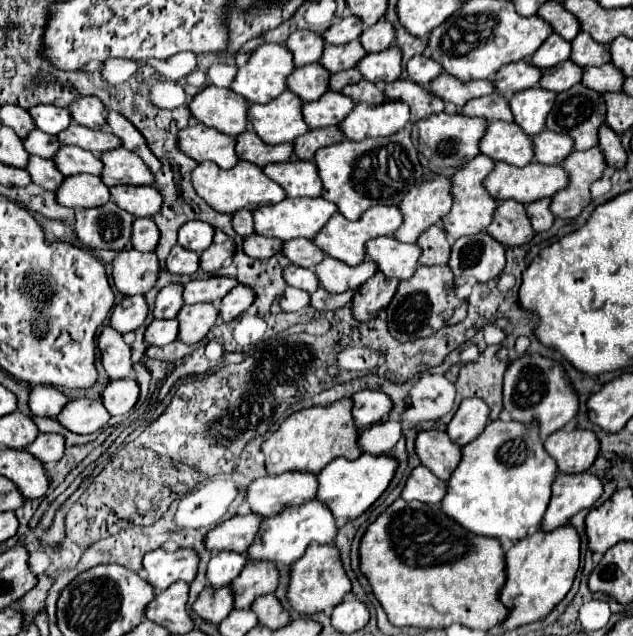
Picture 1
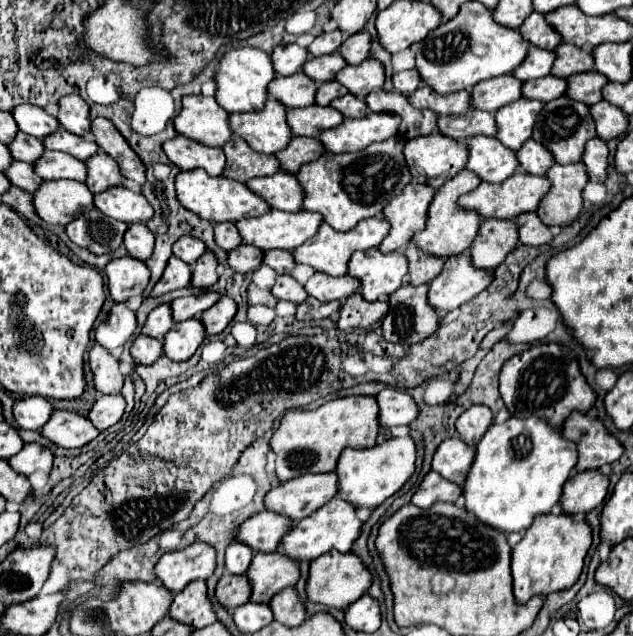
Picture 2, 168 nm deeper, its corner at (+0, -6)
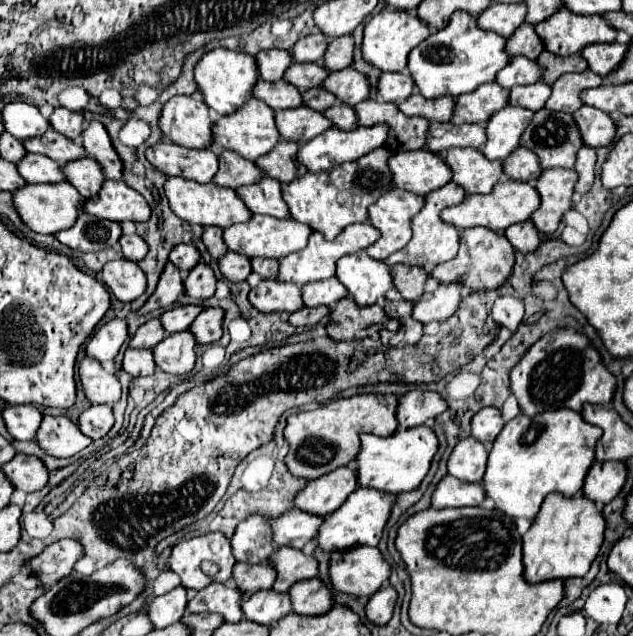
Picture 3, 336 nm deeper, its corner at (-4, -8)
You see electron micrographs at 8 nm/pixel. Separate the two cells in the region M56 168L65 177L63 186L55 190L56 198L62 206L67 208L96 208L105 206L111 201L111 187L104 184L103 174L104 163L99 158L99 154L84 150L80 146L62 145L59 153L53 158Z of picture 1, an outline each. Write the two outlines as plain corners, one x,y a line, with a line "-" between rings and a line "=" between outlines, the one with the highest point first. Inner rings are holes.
62,145
53,162
64,177
83,173
102,175
104,169
99,154
73,145
=
88,173
65,177
55,193
62,206
72,209
105,206
112,198
111,187
104,184
101,175

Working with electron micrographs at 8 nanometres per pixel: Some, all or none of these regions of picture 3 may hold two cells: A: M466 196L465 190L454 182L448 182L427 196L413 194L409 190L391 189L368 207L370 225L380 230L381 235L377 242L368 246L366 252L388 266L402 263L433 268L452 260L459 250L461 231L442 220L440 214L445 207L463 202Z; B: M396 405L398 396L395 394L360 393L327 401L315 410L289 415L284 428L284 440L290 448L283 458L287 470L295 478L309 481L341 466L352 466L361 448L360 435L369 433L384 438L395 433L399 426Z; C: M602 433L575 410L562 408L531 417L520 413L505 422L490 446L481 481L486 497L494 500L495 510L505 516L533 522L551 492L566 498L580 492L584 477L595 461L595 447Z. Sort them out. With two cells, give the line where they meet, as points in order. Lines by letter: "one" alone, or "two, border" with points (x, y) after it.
A: two, border (425, 196), (423, 206), (411, 219), (410, 229), (412, 232), (408, 241), (382, 260)
B: one
C: one

